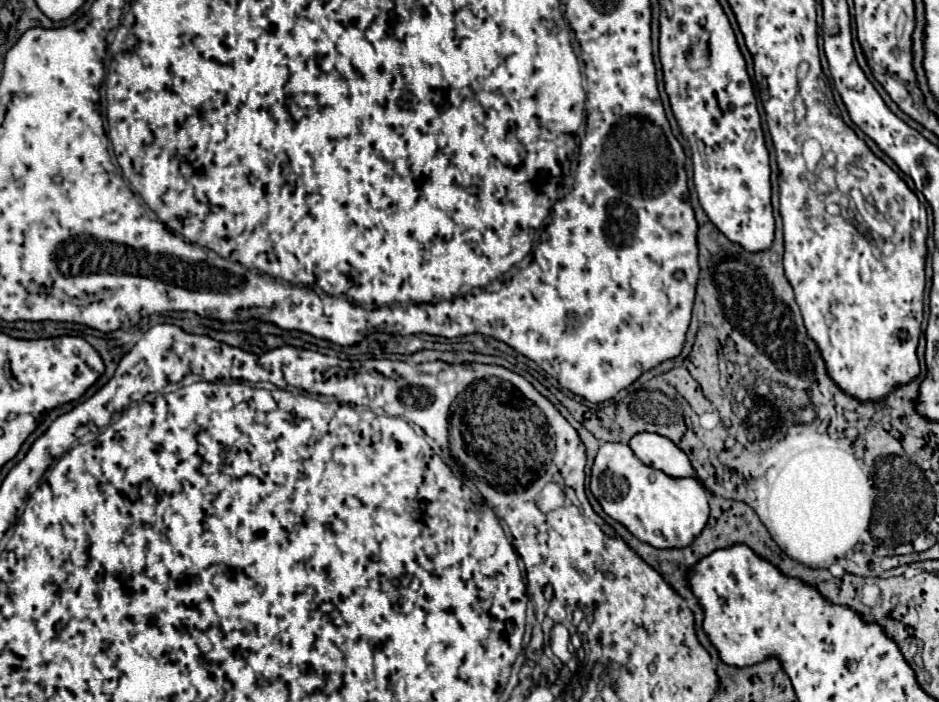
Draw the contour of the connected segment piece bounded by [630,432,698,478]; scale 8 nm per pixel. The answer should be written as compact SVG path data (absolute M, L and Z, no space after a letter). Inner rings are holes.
M636 434L630 440L630 448L646 466L662 470L672 478L698 478L688 456L660 434Z

